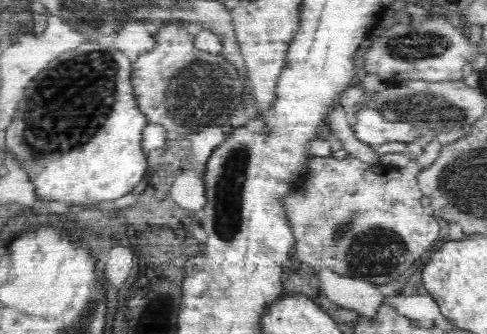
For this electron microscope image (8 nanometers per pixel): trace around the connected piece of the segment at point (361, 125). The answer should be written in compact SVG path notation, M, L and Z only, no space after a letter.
M374 108L355 110L356 125L352 131L355 136L371 146L380 146L390 141L410 143L422 135L420 126L412 126L402 121L389 121L382 118L380 112Z

